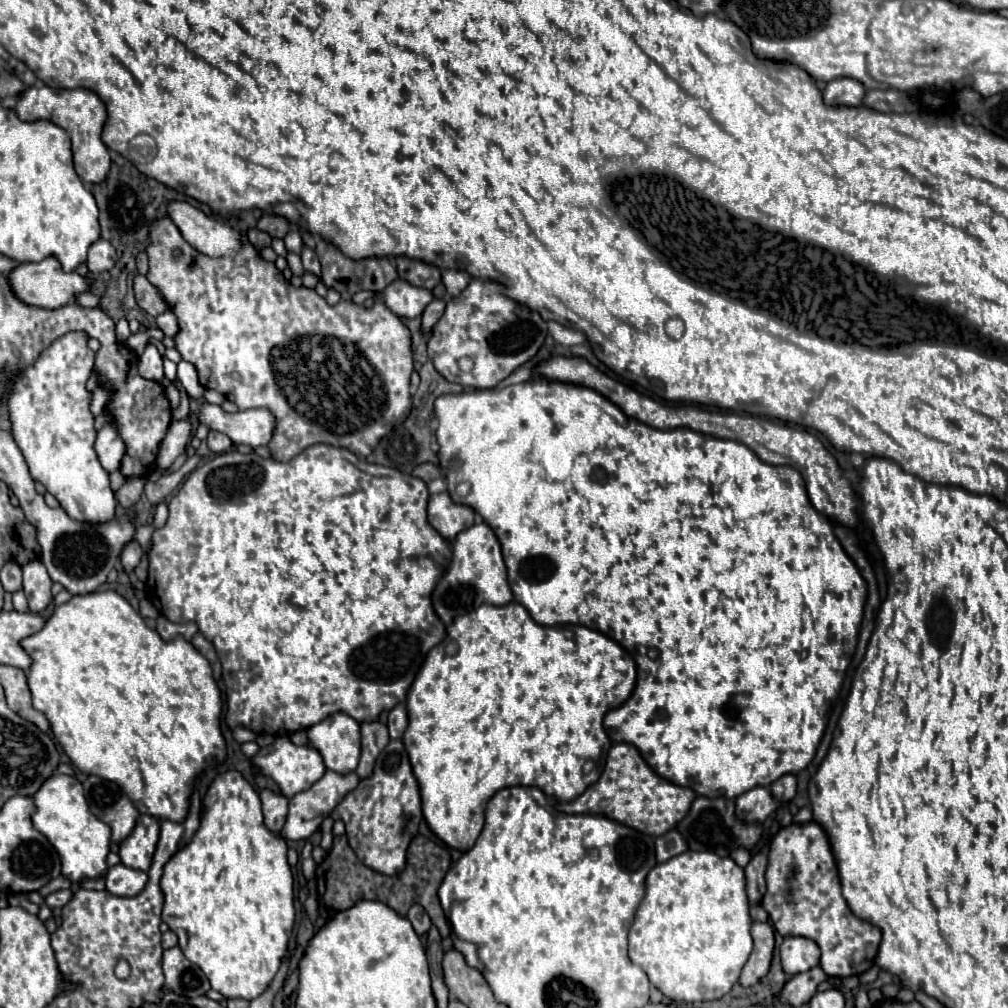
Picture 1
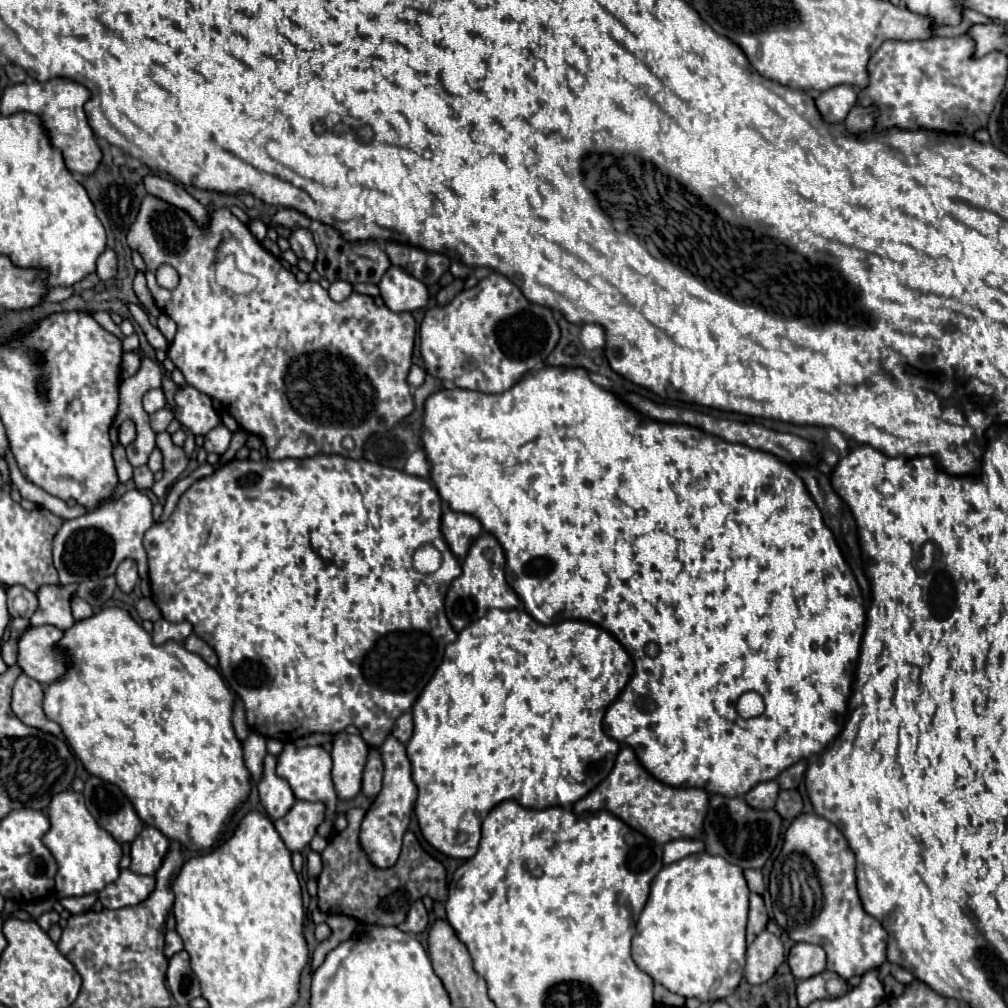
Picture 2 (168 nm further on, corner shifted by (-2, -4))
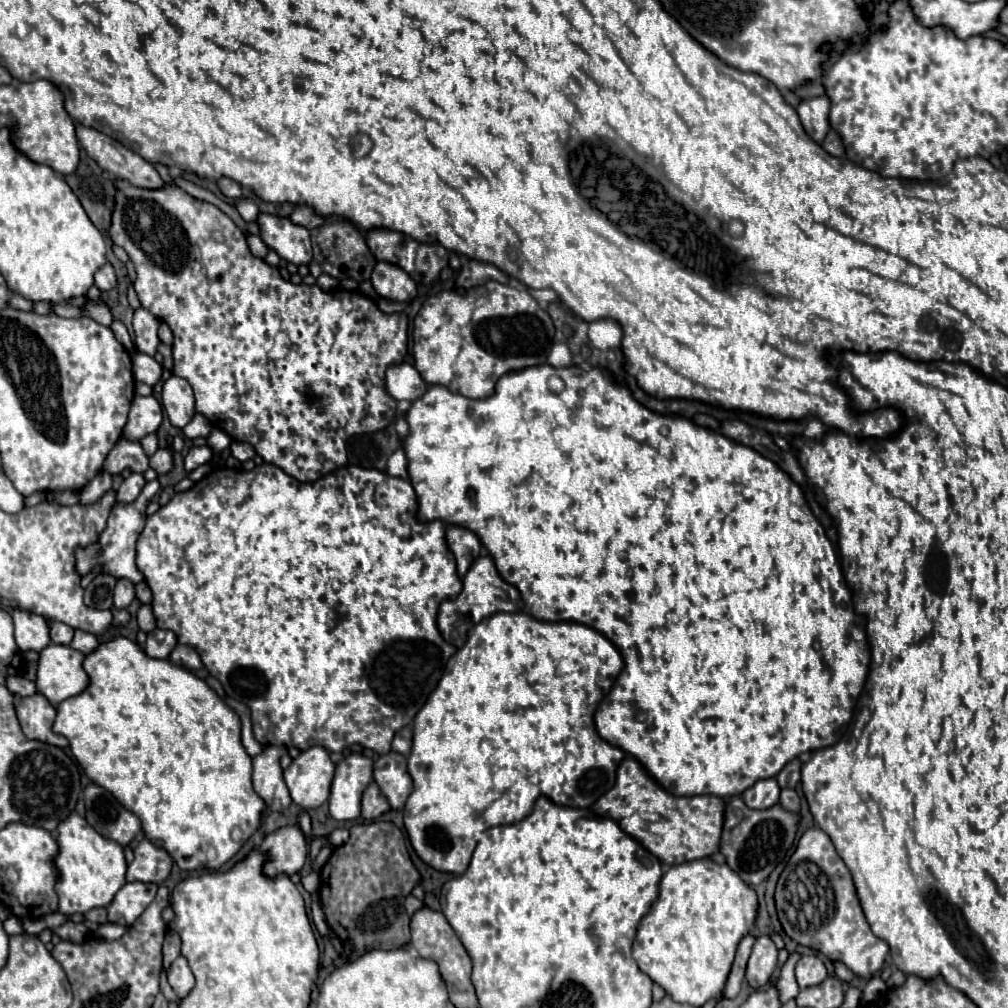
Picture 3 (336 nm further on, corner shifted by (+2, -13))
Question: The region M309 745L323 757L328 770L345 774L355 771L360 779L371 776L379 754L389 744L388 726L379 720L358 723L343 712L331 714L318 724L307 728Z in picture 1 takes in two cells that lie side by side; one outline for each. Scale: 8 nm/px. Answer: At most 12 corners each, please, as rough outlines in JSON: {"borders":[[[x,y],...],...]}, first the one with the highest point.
{"borders":[[[343,712],[307,728],[328,770],[355,771],[360,723]],[[379,720],[360,723],[361,753],[355,769],[371,776],[389,742],[388,726]]]}

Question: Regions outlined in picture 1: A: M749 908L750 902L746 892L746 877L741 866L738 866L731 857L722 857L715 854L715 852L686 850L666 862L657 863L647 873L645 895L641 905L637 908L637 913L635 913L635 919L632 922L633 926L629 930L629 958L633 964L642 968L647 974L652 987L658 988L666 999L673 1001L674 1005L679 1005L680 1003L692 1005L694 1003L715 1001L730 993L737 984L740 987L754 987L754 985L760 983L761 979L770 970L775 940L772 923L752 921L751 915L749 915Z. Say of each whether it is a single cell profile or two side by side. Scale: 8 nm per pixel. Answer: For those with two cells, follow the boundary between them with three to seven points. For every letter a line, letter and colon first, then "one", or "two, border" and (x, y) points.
A: two, border (752, 921), (749, 928), (753, 943), (752, 948), (740, 970), (737, 983)

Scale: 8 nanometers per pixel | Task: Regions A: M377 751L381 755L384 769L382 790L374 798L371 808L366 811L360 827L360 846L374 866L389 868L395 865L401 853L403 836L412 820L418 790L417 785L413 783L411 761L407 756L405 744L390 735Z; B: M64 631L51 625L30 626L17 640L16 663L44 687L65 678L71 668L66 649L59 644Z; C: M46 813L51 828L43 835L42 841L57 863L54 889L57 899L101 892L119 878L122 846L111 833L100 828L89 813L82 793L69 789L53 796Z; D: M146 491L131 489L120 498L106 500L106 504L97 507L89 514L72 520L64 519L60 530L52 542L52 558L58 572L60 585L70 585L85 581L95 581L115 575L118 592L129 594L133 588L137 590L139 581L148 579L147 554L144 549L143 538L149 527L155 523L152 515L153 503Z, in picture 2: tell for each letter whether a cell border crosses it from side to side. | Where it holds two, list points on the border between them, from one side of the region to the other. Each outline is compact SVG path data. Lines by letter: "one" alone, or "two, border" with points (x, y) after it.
A: one
B: one
C: one
D: two, border (115, 574), (116, 568), (125, 559), (129, 558), (135, 563), (140, 579)

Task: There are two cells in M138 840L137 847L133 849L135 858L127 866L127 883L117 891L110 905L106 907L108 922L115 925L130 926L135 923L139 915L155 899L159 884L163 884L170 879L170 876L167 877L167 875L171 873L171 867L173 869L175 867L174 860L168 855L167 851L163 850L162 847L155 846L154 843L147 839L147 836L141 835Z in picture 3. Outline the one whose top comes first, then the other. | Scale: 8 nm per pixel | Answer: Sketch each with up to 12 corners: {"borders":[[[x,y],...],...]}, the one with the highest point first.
{"borders":[[[139,837],[127,882],[163,884],[173,858]],[[125,883],[106,907],[108,922],[135,923],[158,885]]]}

